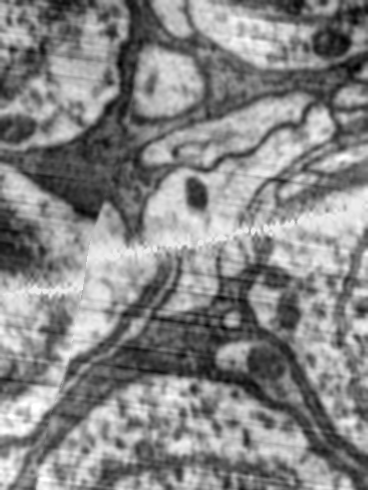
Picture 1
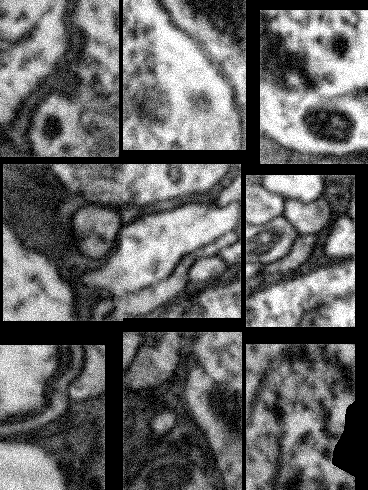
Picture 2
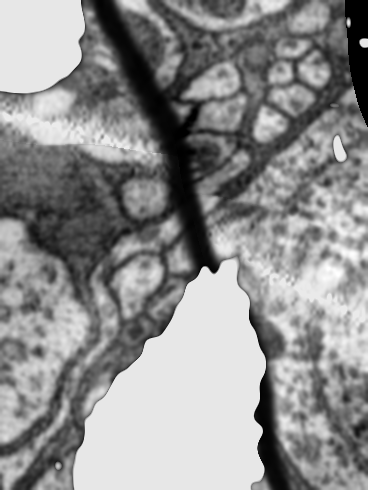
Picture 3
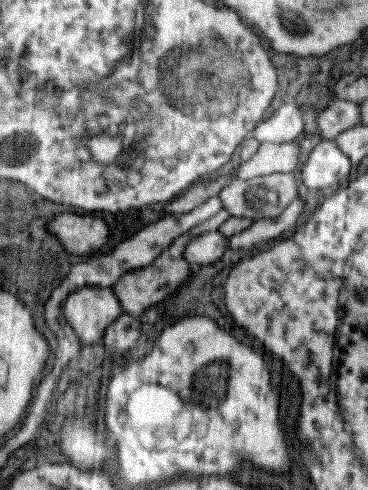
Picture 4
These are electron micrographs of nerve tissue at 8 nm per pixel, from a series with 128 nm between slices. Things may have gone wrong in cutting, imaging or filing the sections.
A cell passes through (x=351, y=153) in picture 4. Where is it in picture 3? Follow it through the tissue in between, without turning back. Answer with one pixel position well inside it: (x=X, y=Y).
(x=296, y=99)

